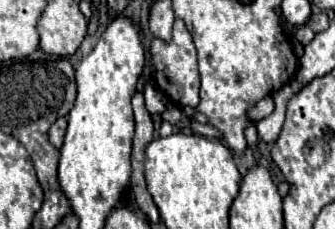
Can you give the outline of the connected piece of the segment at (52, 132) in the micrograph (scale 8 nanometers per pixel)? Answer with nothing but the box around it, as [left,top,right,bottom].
[49,117,67,147]

